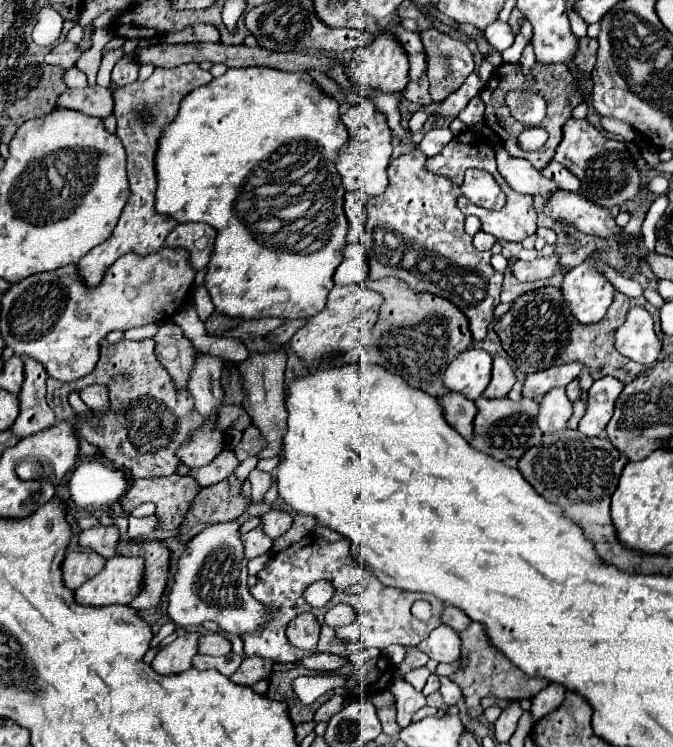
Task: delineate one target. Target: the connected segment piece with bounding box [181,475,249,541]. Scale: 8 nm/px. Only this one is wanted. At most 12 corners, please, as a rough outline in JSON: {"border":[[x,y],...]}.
{"border":[[235,475],[203,487],[181,525],[187,541],[239,517],[249,501]]}

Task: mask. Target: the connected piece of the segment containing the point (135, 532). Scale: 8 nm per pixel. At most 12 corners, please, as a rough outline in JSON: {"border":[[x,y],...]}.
{"border":[[129,515],[129,538],[137,539],[161,529],[155,515]]}

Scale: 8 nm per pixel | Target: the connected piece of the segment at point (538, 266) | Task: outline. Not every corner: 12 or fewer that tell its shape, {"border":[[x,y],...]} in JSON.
{"border":[[559,255],[515,261],[509,269],[519,281],[535,281],[563,269]]}

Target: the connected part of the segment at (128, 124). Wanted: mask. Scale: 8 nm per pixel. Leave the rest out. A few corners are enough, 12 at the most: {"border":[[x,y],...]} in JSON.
{"border":[[197,63],[115,85],[131,195],[79,263],[97,285],[119,255],[155,253],[177,221],[155,211],[155,153],[181,101],[213,81]]}

